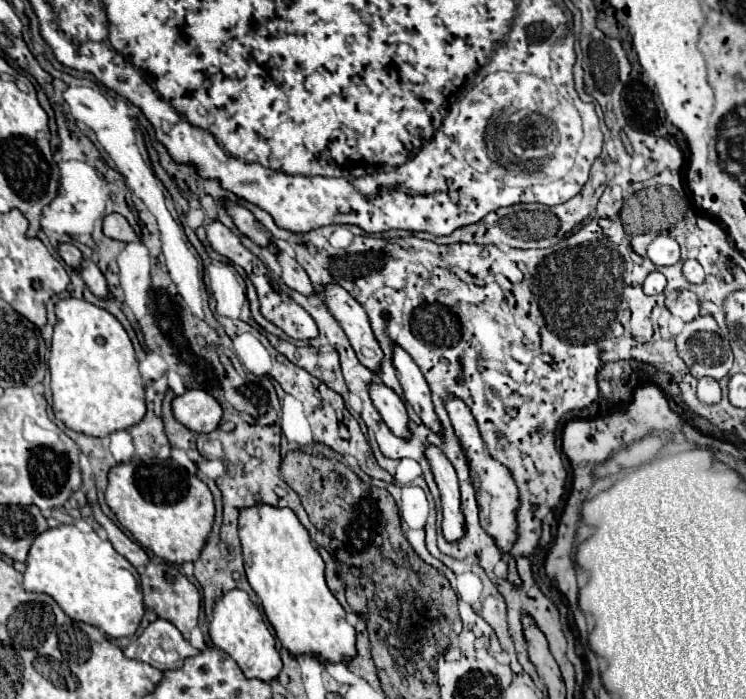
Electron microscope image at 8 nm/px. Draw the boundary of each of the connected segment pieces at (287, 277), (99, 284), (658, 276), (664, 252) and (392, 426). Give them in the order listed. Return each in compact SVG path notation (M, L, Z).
M279 252L277 260L279 260L281 268L283 268L281 278L283 278L283 282L285 282L289 288L293 288L293 290L301 292L301 294L303 294L303 296L307 296L307 298L315 296L315 290L313 290L313 284L311 284L311 280L309 280L307 272L297 264L297 260L295 260L295 258L287 256L285 252Z
M83 260L79 274L81 274L81 278L85 280L87 288L89 288L97 298L105 300L105 298L109 296L109 284L107 284L103 272L99 270L99 266L97 266L95 262L91 262L91 260Z
M659 270L651 272L651 274L645 278L645 282L643 282L645 294L659 294L659 292L665 290L665 286L667 286L667 278L665 278Z
M659 234L647 248L647 256L661 268L661 266L671 266L681 260L681 248L677 240L669 234Z
M371 384L371 400L379 414L383 416L389 430L399 438L411 438L409 430L409 414L405 402L385 384Z

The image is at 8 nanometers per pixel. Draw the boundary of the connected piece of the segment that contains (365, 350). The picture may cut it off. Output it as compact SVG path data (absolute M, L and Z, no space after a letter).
M341 286L325 288L325 304L345 330L353 350L357 352L359 362L371 372L377 372L383 364L383 350L371 330L371 322L363 306Z

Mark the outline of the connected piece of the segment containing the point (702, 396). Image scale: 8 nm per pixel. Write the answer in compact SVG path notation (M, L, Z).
M701 378L697 386L697 398L705 404L717 404L721 400L721 386L713 378Z

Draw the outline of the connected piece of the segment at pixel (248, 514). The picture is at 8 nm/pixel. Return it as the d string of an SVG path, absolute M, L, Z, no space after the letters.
M257 504L251 508L241 508L239 512L239 540L243 548L245 572L251 588L263 602L267 620L277 632L281 644L293 654L315 654L321 660L339 662L355 656L355 630L345 620L345 610L331 594L325 584L325 562L317 548L311 544L309 532L299 522L299 518L289 508L275 508L271 504Z

